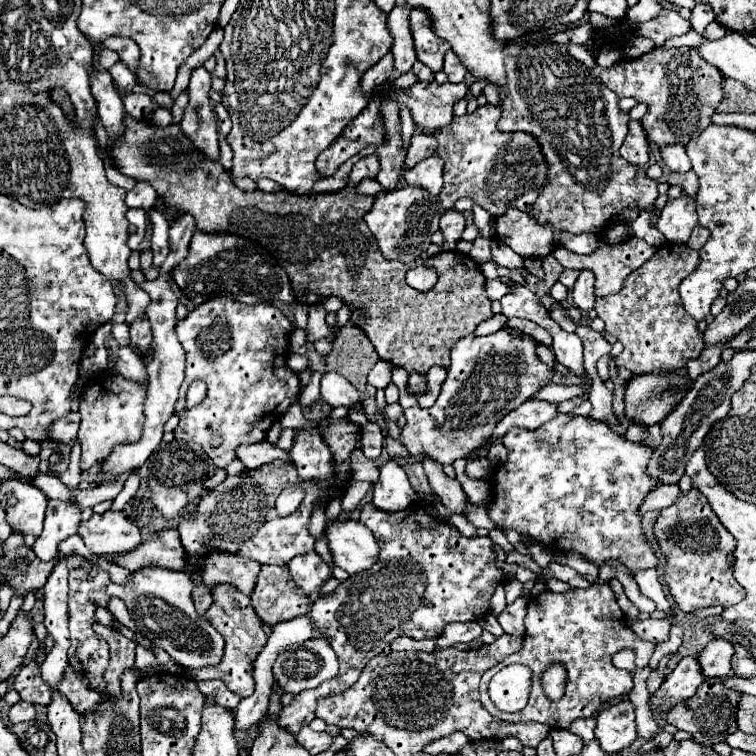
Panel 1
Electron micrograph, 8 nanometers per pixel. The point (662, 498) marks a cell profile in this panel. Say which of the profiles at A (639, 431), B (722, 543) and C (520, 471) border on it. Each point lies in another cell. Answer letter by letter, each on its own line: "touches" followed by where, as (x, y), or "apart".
A: apart
B: touches (672, 503)
C: touches (646, 497)

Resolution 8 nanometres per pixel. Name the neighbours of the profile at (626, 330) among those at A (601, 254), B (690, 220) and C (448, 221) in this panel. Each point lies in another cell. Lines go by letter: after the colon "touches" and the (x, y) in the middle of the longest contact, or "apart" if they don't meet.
A: touches (627, 276)
B: touches (676, 243)
C: apart

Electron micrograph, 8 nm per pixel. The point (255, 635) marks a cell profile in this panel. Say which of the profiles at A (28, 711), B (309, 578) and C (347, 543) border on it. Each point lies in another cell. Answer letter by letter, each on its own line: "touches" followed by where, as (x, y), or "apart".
A: apart
B: apart
C: apart

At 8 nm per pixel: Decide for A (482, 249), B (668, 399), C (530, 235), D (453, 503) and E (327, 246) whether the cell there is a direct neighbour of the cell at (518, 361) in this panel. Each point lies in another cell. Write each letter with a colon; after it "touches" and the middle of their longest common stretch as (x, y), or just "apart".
A: apart
B: apart
C: apart
D: touches (431, 459)
E: touches (454, 345)

